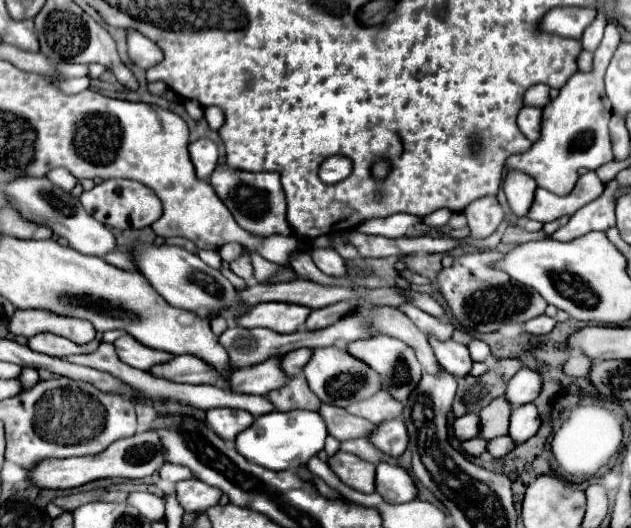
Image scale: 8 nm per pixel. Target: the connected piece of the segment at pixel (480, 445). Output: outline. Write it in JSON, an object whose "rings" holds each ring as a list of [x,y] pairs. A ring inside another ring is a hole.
{"rings":[[[476,438],[476,440],[468,440],[468,442],[462,442],[462,450],[470,456],[482,456],[486,452],[486,446],[488,442],[484,438]]]}

